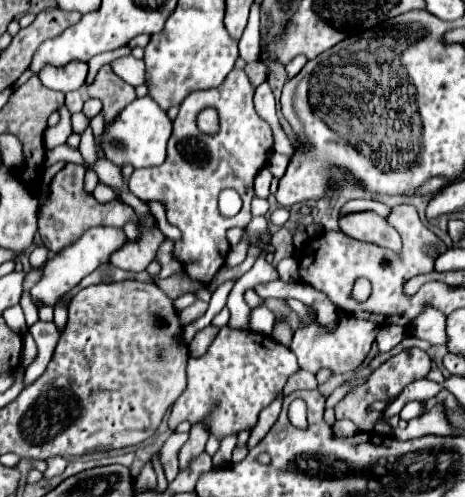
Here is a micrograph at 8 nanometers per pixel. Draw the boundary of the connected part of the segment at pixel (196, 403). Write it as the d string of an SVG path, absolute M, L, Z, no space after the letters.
M224 326L202 358L190 358L188 386L174 402L168 426L174 430L184 420L192 426L202 424L218 442L226 436L238 436L244 430L252 430L258 422L258 414L278 398L288 378L298 370L300 366L294 352L278 344L272 336L268 338L260 332Z

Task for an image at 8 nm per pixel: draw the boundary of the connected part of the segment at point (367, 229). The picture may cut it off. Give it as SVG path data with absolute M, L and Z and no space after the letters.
M358 212L340 218L340 230L364 242L376 242L390 250L400 250L400 234L374 212Z

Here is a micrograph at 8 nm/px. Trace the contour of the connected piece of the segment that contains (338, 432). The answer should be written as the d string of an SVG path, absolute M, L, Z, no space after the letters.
M338 420L332 426L332 436L334 438L350 438L350 436L356 436L356 434L358 434L358 426L350 420Z

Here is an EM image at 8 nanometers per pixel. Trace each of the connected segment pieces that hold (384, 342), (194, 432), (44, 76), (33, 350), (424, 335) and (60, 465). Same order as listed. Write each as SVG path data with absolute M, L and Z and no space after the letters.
M382 326L376 336L378 336L378 350L382 354L400 344L406 338L406 330L400 330L400 326Z
M194 426L190 430L188 442L180 450L180 470L186 470L190 466L190 462L204 452L206 440L208 440L208 434L204 430L200 430L200 426Z
M72 60L66 66L44 64L44 68L38 72L38 78L40 78L40 82L46 88L60 90L60 92L66 94L66 92L78 90L84 84L86 72L88 72L88 64L86 62Z
M30 334L24 336L24 348L22 348L22 366L30 366L38 356L38 348L36 348L36 342Z
M428 308L420 318L416 320L416 326L412 326L412 334L420 340L426 340L430 344L448 344L448 334L446 334L446 316L440 312L432 312Z
M52 456L52 458L46 460L46 464L48 464L48 468L46 468L46 472L44 472L44 478L58 476L58 474L62 474L64 468L66 468L66 460L64 460L62 456Z

